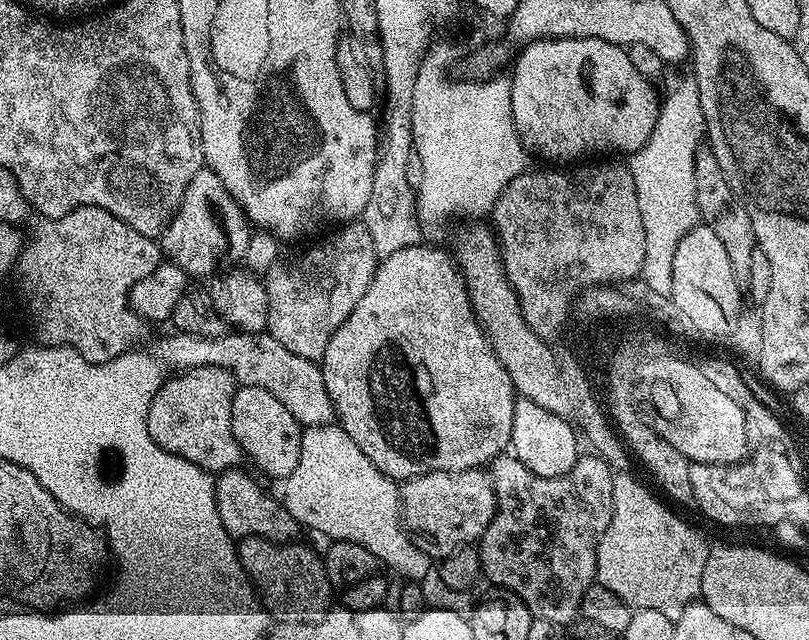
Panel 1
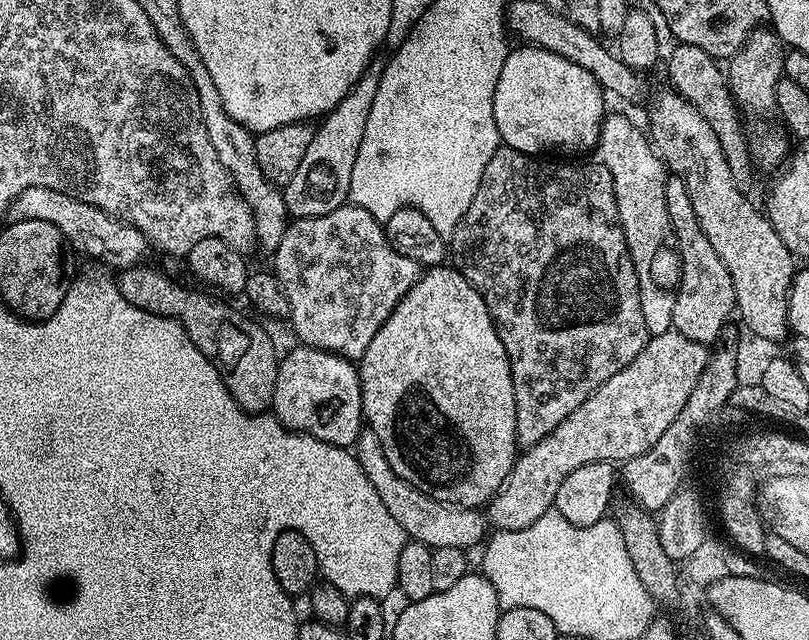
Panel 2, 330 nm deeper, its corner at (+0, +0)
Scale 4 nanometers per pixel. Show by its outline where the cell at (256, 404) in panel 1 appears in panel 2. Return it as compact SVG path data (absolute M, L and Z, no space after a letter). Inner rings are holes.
M295 347L279 357L278 378L270 398L271 415L291 432L313 436L330 446L351 449L366 428L359 367L333 352Z

